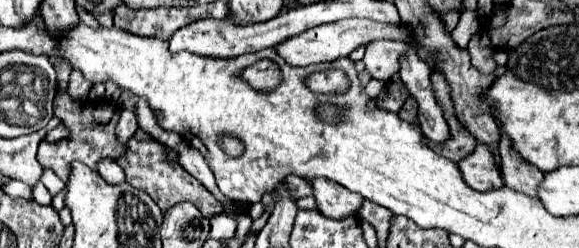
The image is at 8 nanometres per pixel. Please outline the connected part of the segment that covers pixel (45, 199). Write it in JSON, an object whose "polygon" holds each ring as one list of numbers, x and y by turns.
{"polygon":[[41,181,32,187,33,197,37,203,43,206,50,205,52,202,52,196,50,195,47,188]]}

